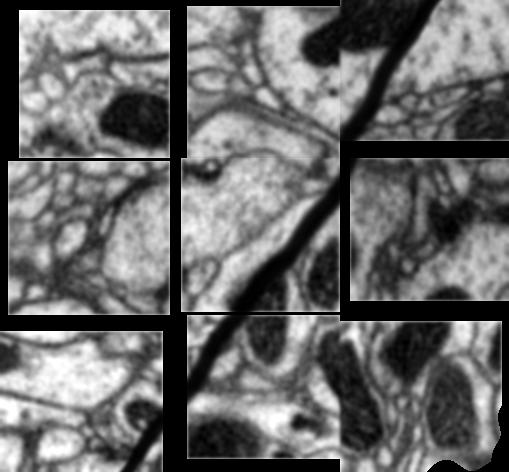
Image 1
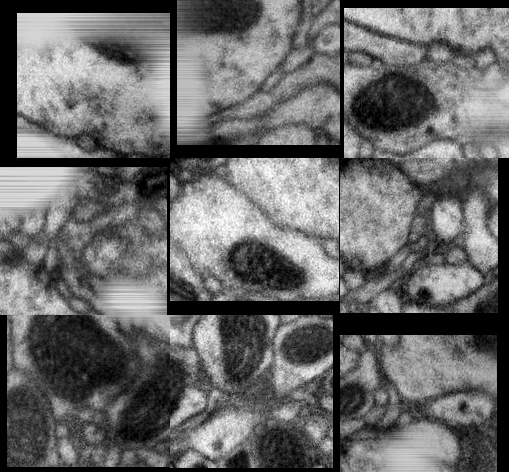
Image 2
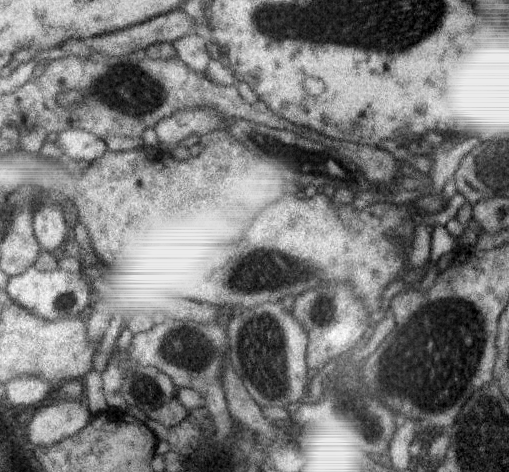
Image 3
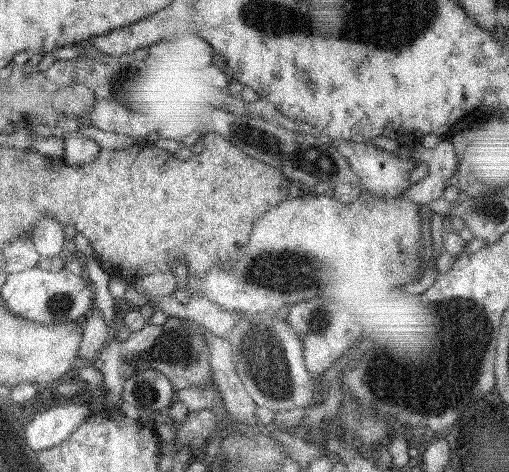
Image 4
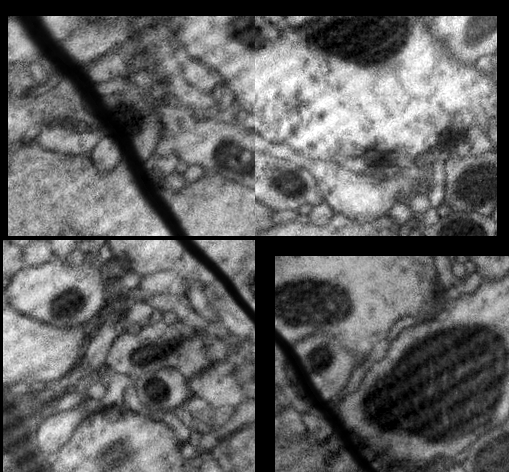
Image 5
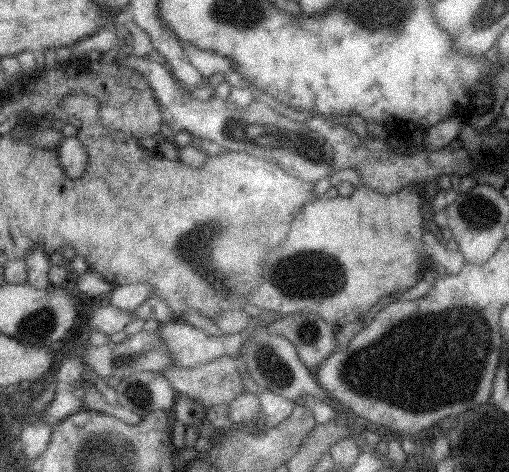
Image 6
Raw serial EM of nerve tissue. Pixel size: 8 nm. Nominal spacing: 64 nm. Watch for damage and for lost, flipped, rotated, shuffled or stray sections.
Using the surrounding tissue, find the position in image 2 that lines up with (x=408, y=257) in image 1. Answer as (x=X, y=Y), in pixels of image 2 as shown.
(x=88, y=300)

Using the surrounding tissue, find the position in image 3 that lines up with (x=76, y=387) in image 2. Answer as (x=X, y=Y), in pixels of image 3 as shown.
(x=432, y=390)

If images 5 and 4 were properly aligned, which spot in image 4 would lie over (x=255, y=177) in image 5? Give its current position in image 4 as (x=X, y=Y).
(x=281, y=151)

